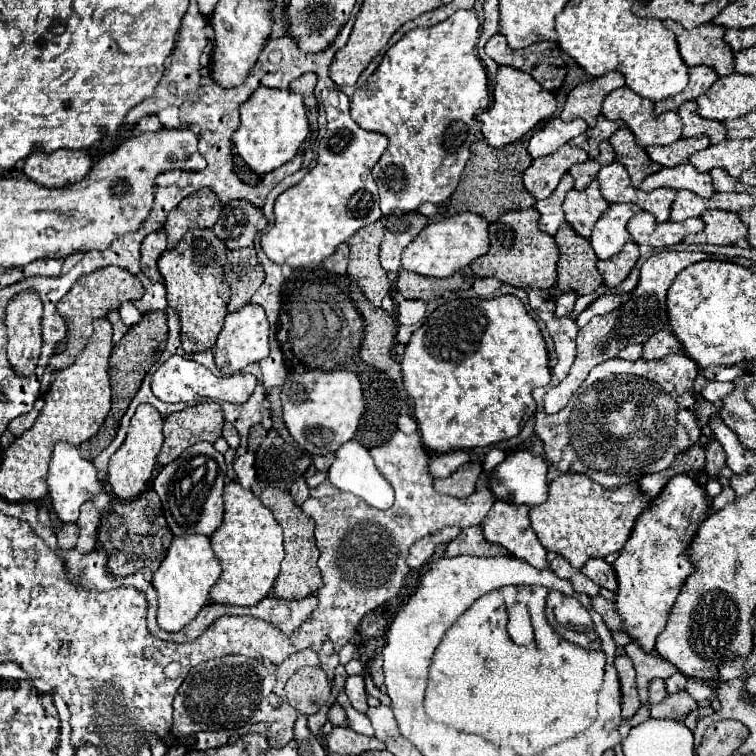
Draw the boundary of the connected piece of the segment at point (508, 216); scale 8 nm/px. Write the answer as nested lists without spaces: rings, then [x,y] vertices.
[[[534,207],[524,211],[508,211],[498,221],[490,223],[490,251],[478,257],[470,267],[476,277],[496,277],[502,283],[518,289],[550,289],[556,281],[558,245],[554,237],[540,231],[538,211]]]

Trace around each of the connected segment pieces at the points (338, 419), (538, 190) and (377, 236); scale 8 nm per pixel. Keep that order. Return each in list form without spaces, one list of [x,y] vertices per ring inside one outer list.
[[[312,369],[306,373],[294,373],[282,385],[280,399],[284,409],[284,423],[290,435],[312,455],[334,453],[342,443],[354,439],[366,409],[360,379],[352,371]]]
[[[564,143],[552,155],[532,161],[532,165],[524,171],[524,185],[528,193],[534,195],[536,199],[546,199],[556,189],[562,175],[574,163],[584,163],[586,159],[588,155],[582,149],[572,147],[570,143]]]
[[[376,221],[360,229],[348,241],[350,245],[348,275],[358,283],[362,293],[376,307],[380,307],[382,299],[390,293],[390,279],[378,261],[382,233],[384,233],[384,227],[380,221]]]

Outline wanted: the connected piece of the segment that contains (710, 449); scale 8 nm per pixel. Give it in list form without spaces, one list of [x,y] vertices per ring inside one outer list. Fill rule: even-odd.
[[[712,439],[706,445],[706,473],[708,473],[708,477],[718,477],[724,465],[726,465],[726,453],[724,453],[722,445],[716,439]]]

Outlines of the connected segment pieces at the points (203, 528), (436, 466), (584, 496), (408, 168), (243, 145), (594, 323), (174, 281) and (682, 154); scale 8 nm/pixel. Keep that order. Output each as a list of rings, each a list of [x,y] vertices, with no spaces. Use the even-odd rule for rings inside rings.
[[[196,443],[184,451],[176,461],[164,465],[154,479],[154,491],[160,495],[166,521],[174,535],[212,535],[224,517],[222,489],[226,483],[224,455],[214,449],[212,443]]]
[[[450,451],[444,455],[434,455],[430,453],[430,461],[428,461],[428,473],[432,477],[448,477],[452,475],[460,465],[468,463],[468,453],[466,451]]]
[[[562,473],[550,483],[546,503],[530,509],[530,521],[536,537],[548,551],[566,557],[572,567],[580,569],[592,557],[620,553],[636,519],[648,507],[650,501],[632,485],[606,489],[584,473]]]
[[[466,9],[456,11],[434,27],[412,29],[388,49],[378,69],[368,77],[366,85],[356,89],[350,115],[362,125],[362,129],[382,133],[390,139],[390,147],[372,169],[384,215],[390,215],[396,209],[416,211],[426,201],[442,203],[456,191],[464,165],[470,157],[470,143],[478,131],[478,121],[474,119],[490,105],[486,69],[476,55],[478,35],[480,21],[474,11]]]
[[[258,87],[252,97],[240,107],[240,125],[232,135],[238,155],[254,173],[270,173],[280,165],[292,161],[310,133],[304,99],[290,89]]]
[[[656,251],[656,255],[652,255],[640,269],[640,281],[636,285],[636,289],[630,293],[630,301],[622,303],[616,311],[608,313],[608,315],[600,315],[590,319],[590,323],[586,323],[580,331],[578,331],[578,355],[576,361],[568,373],[568,377],[564,381],[560,381],[560,385],[556,385],[554,389],[550,389],[544,397],[544,409],[546,413],[558,413],[560,409],[566,407],[566,403],[570,401],[570,397],[576,393],[576,389],[584,383],[584,379],[588,377],[590,369],[596,367],[598,363],[604,363],[608,359],[614,359],[618,355],[620,349],[624,349],[626,345],[632,343],[644,343],[648,341],[654,333],[662,331],[668,327],[668,309],[666,309],[666,291],[670,289],[672,281],[676,279],[676,275],[686,269],[688,265],[702,261],[702,259],[712,259],[712,255],[706,253],[688,253],[688,251]]]
[[[198,229],[186,233],[176,249],[164,251],[158,269],[164,277],[168,305],[174,307],[182,323],[182,349],[186,355],[194,355],[212,349],[228,313],[230,285],[222,275],[226,261],[226,245],[214,235],[212,229]]]
[[[698,135],[698,137],[690,137],[690,139],[678,139],[676,143],[666,145],[666,147],[646,147],[646,151],[652,157],[652,161],[656,161],[664,167],[674,167],[674,165],[688,161],[688,157],[694,151],[706,149],[708,145],[710,145],[708,137]]]

